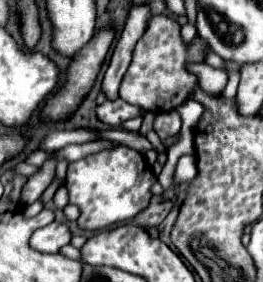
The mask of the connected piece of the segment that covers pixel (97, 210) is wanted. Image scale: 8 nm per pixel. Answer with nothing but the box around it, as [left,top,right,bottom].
[66,146,156,230]

